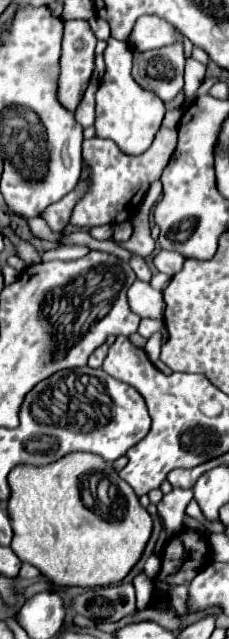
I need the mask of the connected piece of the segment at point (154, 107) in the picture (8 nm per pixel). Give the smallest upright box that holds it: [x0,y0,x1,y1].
[95,39,165,155]

